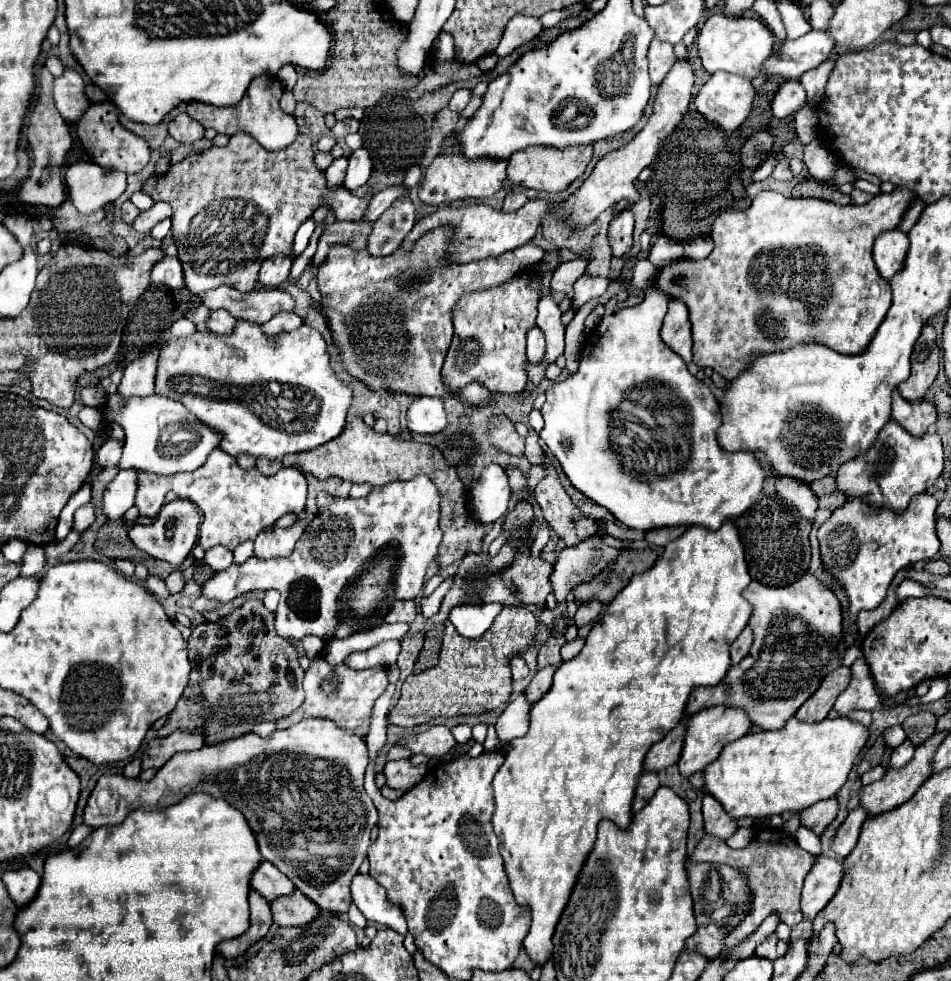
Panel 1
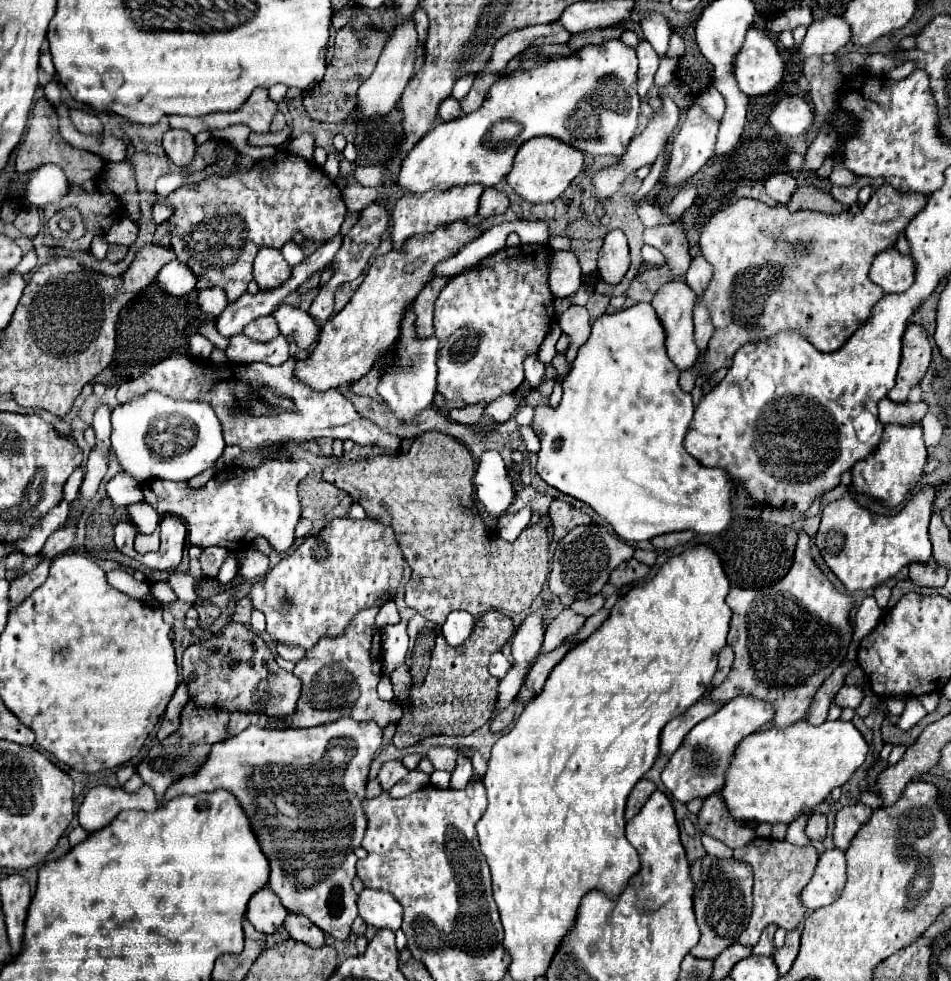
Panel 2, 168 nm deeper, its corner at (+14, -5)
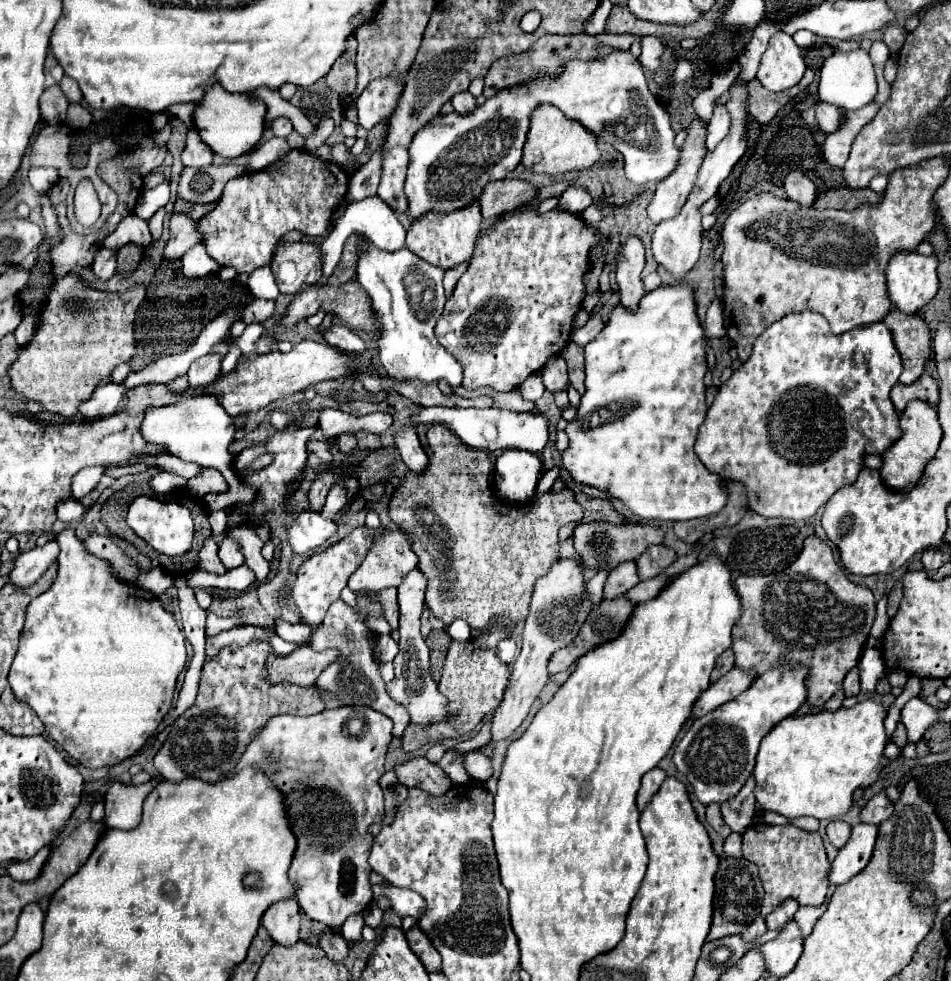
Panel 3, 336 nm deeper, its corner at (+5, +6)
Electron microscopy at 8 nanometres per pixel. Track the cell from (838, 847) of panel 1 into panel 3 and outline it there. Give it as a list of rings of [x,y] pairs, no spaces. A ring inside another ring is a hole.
[[[885,792],[875,794],[861,812],[861,822],[865,824],[881,824],[893,812],[893,802],[887,798]]]

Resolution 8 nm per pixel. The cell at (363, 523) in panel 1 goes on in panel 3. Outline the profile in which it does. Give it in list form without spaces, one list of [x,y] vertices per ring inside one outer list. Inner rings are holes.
[[[365,526],[357,528],[349,536],[345,536],[341,542],[337,542],[335,546],[329,546],[327,550],[313,554],[301,564],[297,572],[297,580],[289,590],[289,600],[295,602],[295,606],[301,612],[301,620],[305,620],[305,624],[317,628],[323,622],[327,608],[331,606],[331,602],[339,600],[339,594],[345,588],[349,576],[361,566],[361,560],[367,556],[369,548],[373,546],[373,536],[381,534],[381,530],[383,528],[377,528],[377,530],[369,530]]]

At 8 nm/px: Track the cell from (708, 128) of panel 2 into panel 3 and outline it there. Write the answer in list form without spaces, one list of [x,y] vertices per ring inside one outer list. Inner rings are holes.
[[[695,120],[687,128],[687,142],[681,148],[679,168],[675,168],[671,176],[667,176],[657,184],[657,192],[647,206],[647,216],[651,218],[653,224],[675,218],[677,212],[683,208],[693,188],[693,180],[697,178],[701,156],[707,152],[705,138],[707,138],[707,124],[701,120]]]

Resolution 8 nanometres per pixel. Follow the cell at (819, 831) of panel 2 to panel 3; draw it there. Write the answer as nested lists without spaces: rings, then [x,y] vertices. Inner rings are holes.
[[[835,820],[827,824],[827,838],[835,848],[843,848],[851,836],[851,826],[847,822]]]

